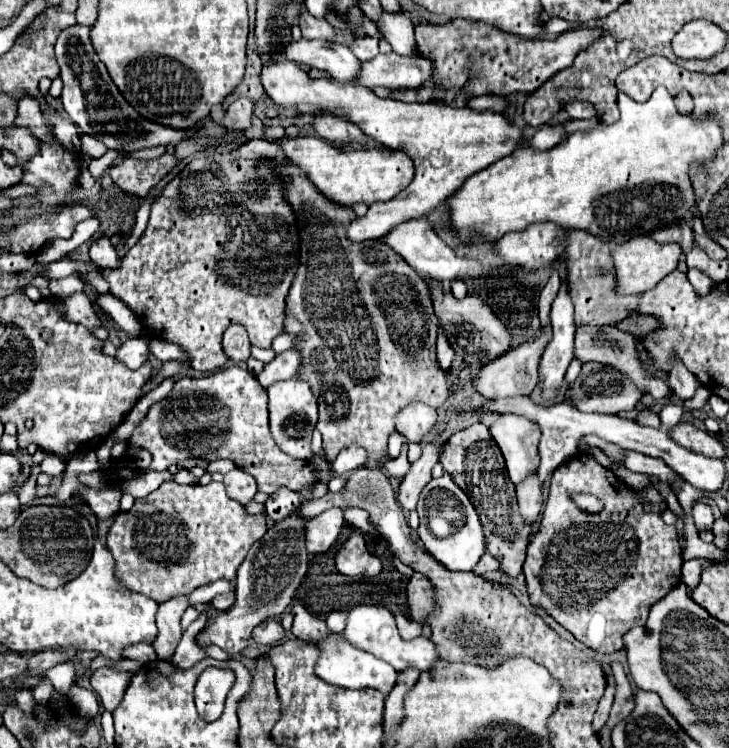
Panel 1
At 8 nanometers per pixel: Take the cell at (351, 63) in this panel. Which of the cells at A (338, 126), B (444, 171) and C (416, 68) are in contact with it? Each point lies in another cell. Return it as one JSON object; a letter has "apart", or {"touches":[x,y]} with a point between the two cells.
{"A":"apart","B":{"touches":[294,61]},"C":{"touches":[359,73]}}

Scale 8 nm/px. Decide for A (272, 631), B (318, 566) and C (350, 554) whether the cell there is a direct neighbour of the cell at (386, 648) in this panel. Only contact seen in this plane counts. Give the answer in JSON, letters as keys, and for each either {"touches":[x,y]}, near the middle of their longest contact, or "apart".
{"A":"apart","B":{"touches":[374,603]},"C":"apart"}

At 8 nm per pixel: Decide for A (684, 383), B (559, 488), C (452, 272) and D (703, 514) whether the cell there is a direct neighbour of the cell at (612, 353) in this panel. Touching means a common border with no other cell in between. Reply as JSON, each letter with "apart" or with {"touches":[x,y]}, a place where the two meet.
{"A":{"touches":[668,385]},"B":"apart","C":"apart","D":"apart"}

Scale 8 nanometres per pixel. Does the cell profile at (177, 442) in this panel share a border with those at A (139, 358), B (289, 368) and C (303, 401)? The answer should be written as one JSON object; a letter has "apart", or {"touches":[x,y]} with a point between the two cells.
{"A":"apart","B":{"touches":[259,383]},"C":{"touches":[273,437]}}

